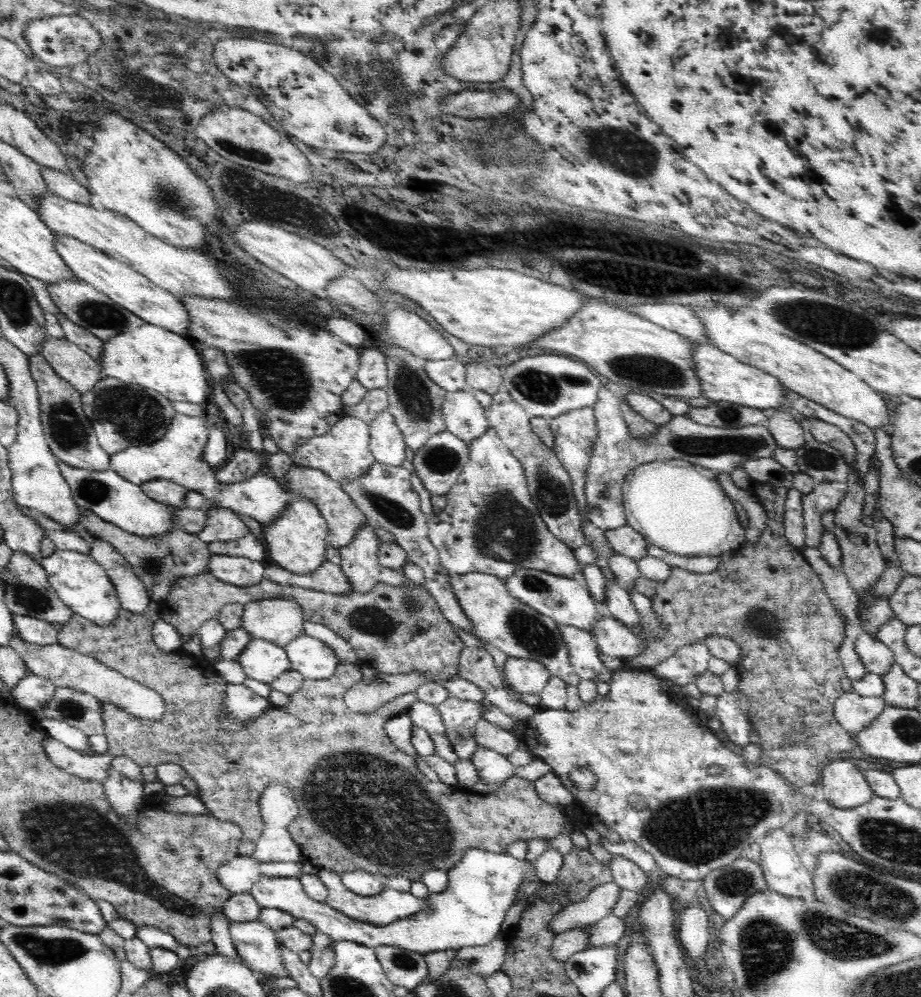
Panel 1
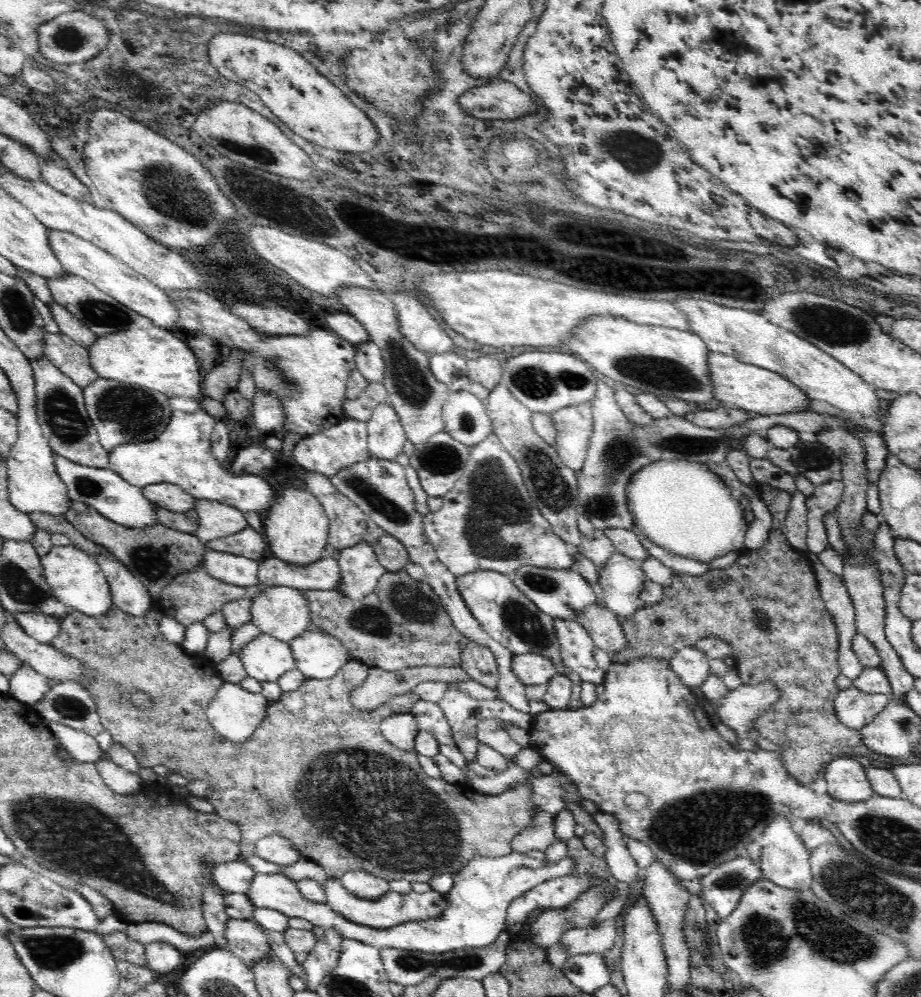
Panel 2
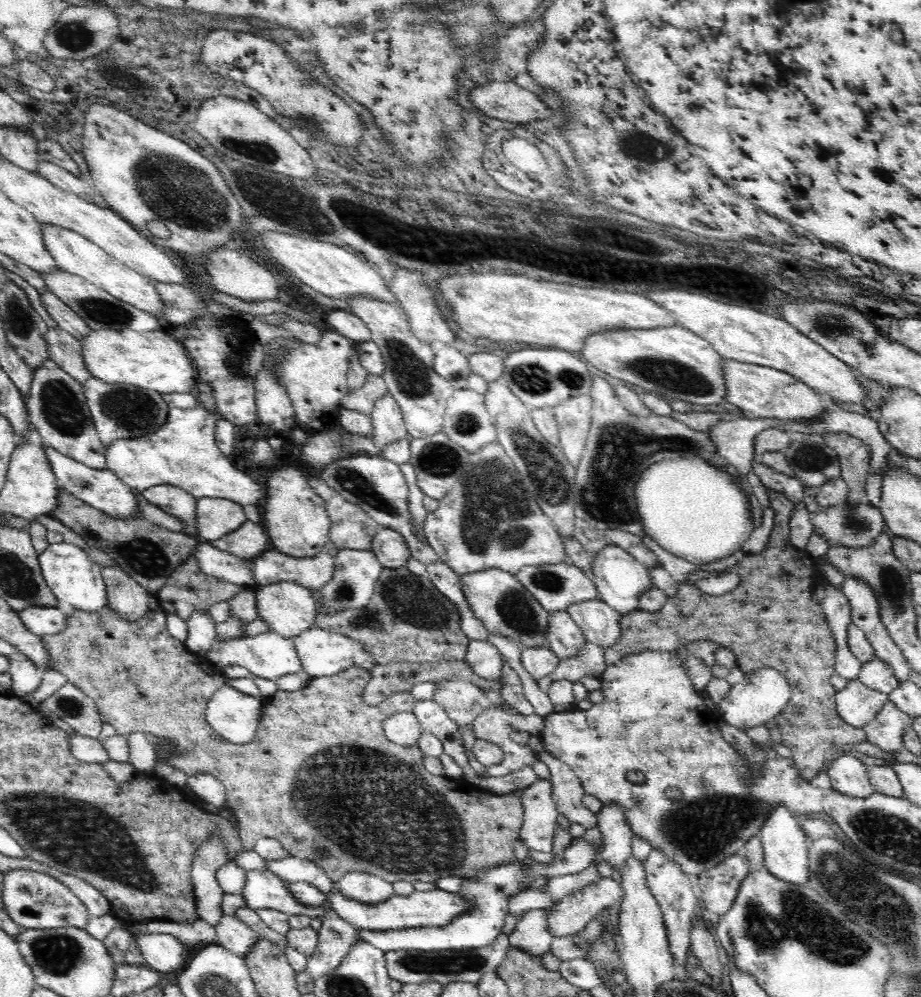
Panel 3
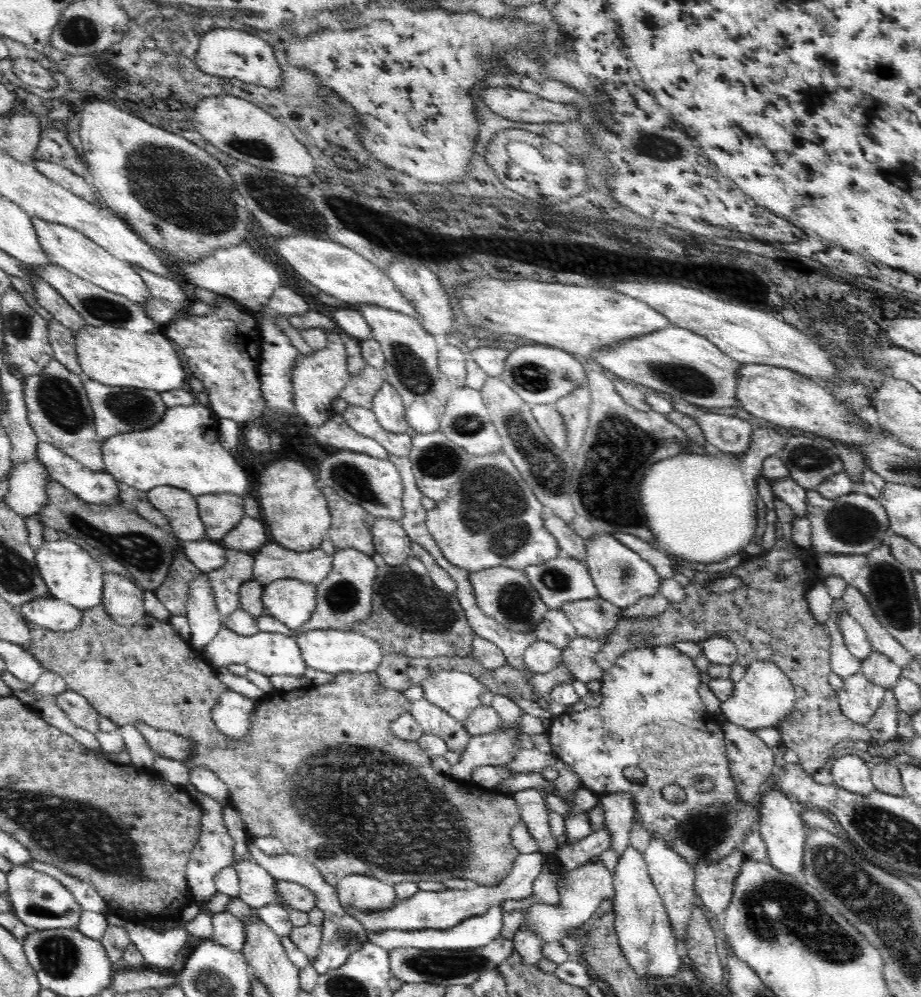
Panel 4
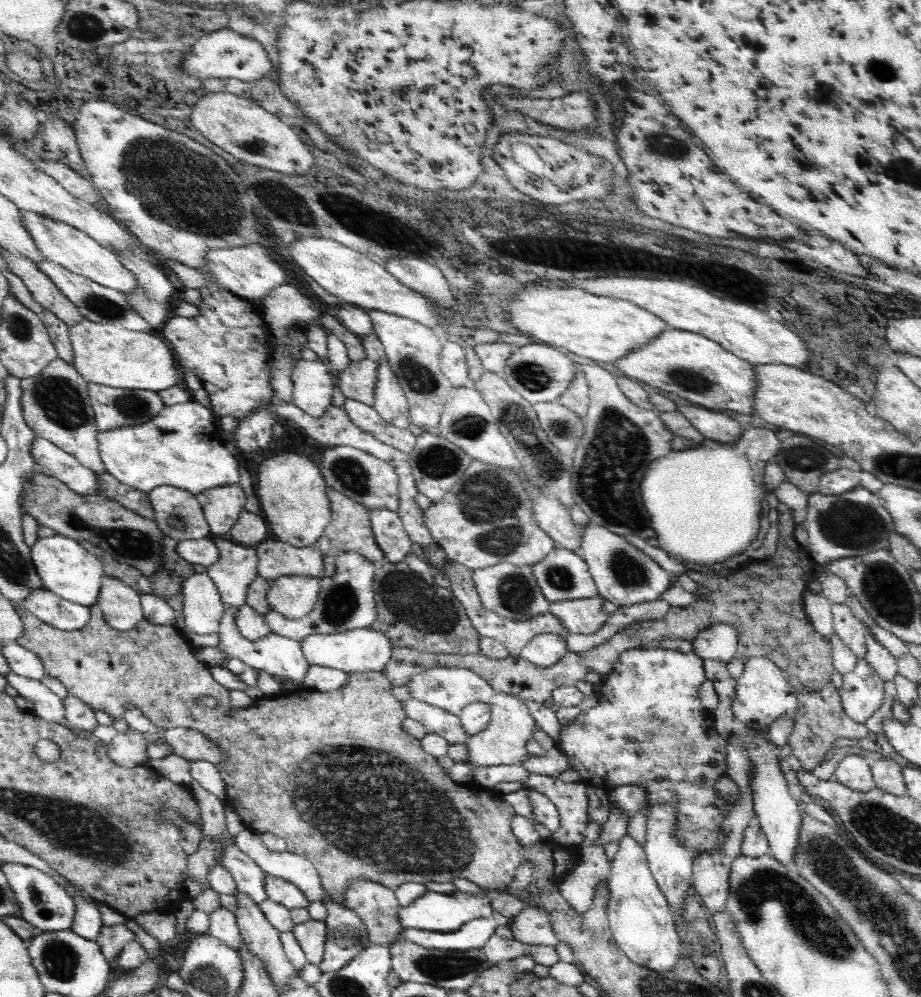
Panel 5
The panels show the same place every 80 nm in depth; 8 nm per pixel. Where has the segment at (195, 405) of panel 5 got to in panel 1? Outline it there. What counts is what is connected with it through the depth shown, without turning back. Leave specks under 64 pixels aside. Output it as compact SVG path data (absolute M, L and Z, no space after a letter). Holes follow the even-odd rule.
M176 413L160 440L147 445L123 448L111 454L110 469L139 487L150 480L169 480L188 491L197 492L220 507L254 518L263 527L270 524L287 505L288 490L280 481L261 473L246 480L222 483L217 478L218 468L204 459L209 432L210 425L206 414L186 416Z

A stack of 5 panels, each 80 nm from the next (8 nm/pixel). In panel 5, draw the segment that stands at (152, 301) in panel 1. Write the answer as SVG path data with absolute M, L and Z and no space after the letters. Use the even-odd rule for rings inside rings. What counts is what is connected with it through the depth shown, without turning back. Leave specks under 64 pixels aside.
M20 210L20 215L22 215L24 229L30 235L30 239L34 240L35 248L38 249L44 259L60 264L60 266L85 276L98 284L116 288L116 290L122 291L124 294L134 288L134 275L122 266L114 252L99 244L85 232L66 222L54 221L30 210Z

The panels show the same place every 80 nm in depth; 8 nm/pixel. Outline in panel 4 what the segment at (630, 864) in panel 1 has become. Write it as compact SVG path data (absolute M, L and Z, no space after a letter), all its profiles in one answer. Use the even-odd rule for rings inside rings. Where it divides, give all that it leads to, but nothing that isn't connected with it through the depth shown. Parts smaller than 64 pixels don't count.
M618 792L601 797L604 824L612 831L612 849L620 854L629 844L629 830L636 819L635 797L630 792Z

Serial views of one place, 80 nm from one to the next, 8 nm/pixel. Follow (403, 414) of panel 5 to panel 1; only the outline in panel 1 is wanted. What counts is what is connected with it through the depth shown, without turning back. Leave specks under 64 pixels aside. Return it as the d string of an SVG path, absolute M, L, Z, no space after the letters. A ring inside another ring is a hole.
M388 409L379 412L369 424L369 449L382 464L402 465L406 443L394 415Z

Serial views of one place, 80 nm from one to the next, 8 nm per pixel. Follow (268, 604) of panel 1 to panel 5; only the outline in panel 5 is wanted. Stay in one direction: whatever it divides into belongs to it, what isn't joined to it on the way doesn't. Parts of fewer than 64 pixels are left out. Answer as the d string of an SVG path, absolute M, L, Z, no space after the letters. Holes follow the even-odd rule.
M290 575L274 579L274 584L268 590L268 601L272 605L272 609L278 609L280 613L298 618L303 614L310 612L316 604L318 595L322 588L322 576L308 576L308 575Z

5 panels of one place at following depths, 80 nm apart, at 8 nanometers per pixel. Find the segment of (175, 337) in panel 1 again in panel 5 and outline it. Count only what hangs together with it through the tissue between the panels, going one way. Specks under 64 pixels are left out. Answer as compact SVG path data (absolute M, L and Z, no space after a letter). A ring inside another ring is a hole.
M82 318L70 325L71 361L76 370L89 382L114 388L142 389L158 392L180 382L176 372L176 356L162 338L148 332L132 331L114 324L100 324Z

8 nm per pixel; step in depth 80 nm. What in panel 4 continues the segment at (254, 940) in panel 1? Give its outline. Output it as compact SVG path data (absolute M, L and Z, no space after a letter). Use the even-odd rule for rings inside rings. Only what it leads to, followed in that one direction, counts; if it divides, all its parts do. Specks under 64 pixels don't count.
M228 911L211 914L211 921L213 924L213 940L234 952L243 950L244 944L246 944L246 937L243 934L243 921Z

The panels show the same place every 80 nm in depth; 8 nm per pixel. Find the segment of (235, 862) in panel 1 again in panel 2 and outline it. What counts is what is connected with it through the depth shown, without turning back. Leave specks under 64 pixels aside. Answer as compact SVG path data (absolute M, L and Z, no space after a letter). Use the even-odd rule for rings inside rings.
M241 859L218 863L214 867L215 883L224 893L245 893L255 872Z

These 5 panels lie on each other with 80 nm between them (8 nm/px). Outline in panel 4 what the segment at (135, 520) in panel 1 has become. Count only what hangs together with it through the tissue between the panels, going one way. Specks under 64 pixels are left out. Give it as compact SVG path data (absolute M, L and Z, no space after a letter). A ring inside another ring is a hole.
M39 440L35 454L49 478L66 486L80 499L106 505L120 502L116 480L111 474L82 467L82 464L49 442Z

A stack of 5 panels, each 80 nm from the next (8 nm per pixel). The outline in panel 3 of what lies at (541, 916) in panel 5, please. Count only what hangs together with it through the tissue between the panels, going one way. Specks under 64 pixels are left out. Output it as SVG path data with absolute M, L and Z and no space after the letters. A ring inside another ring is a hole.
M600 875L595 881L573 890L570 894L563 896L556 904L545 908L545 923L548 932L554 938L567 938L576 935L580 931L588 930L590 922L594 920L594 917L599 914L602 908L615 906L620 902L621 898L622 889L618 882L615 882L612 878L608 878L608 876Z

